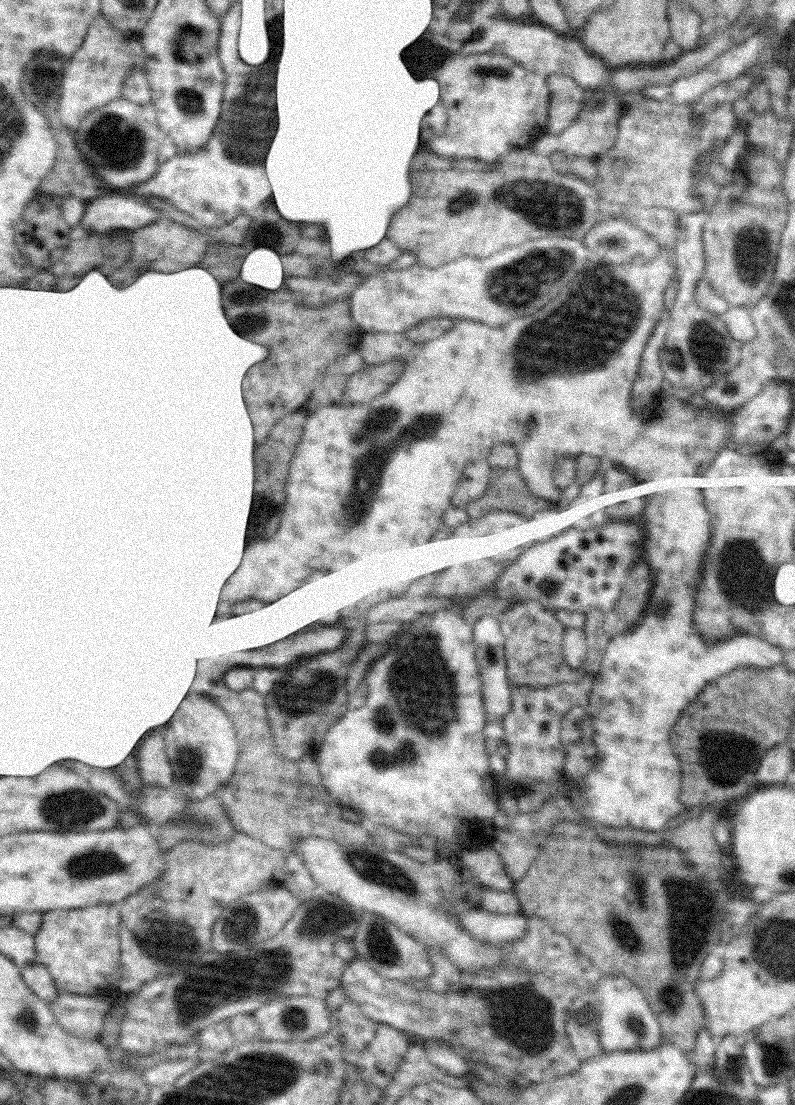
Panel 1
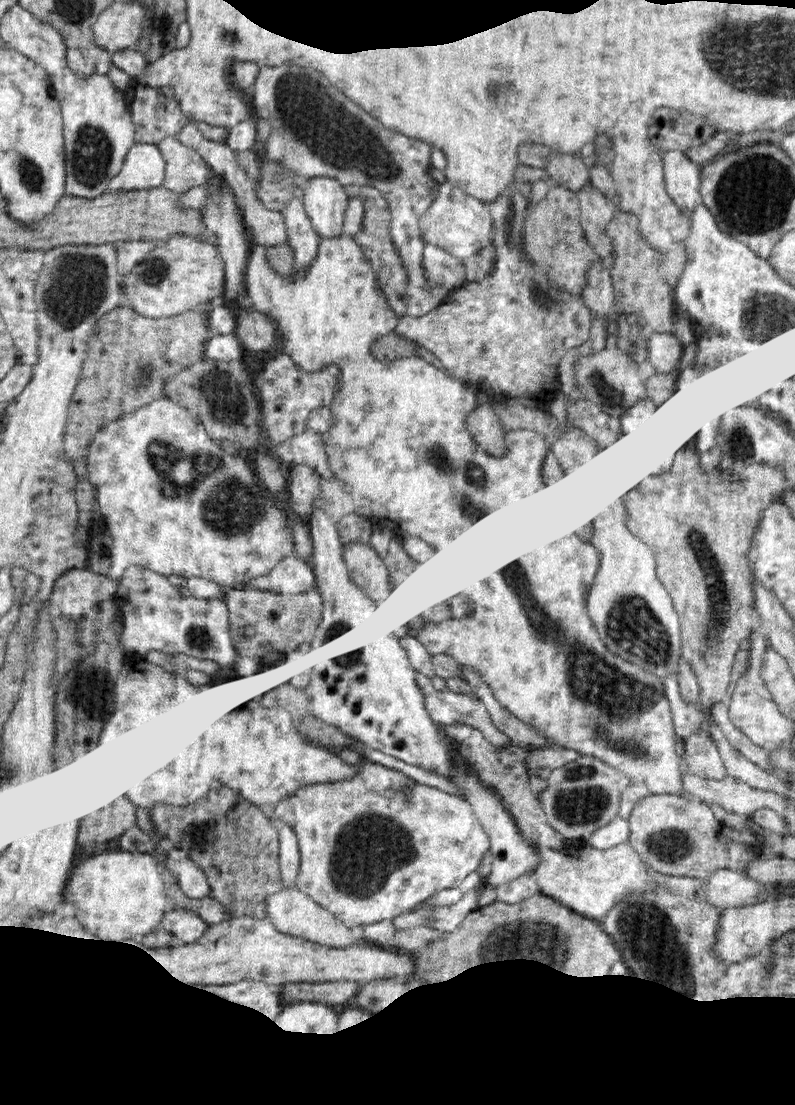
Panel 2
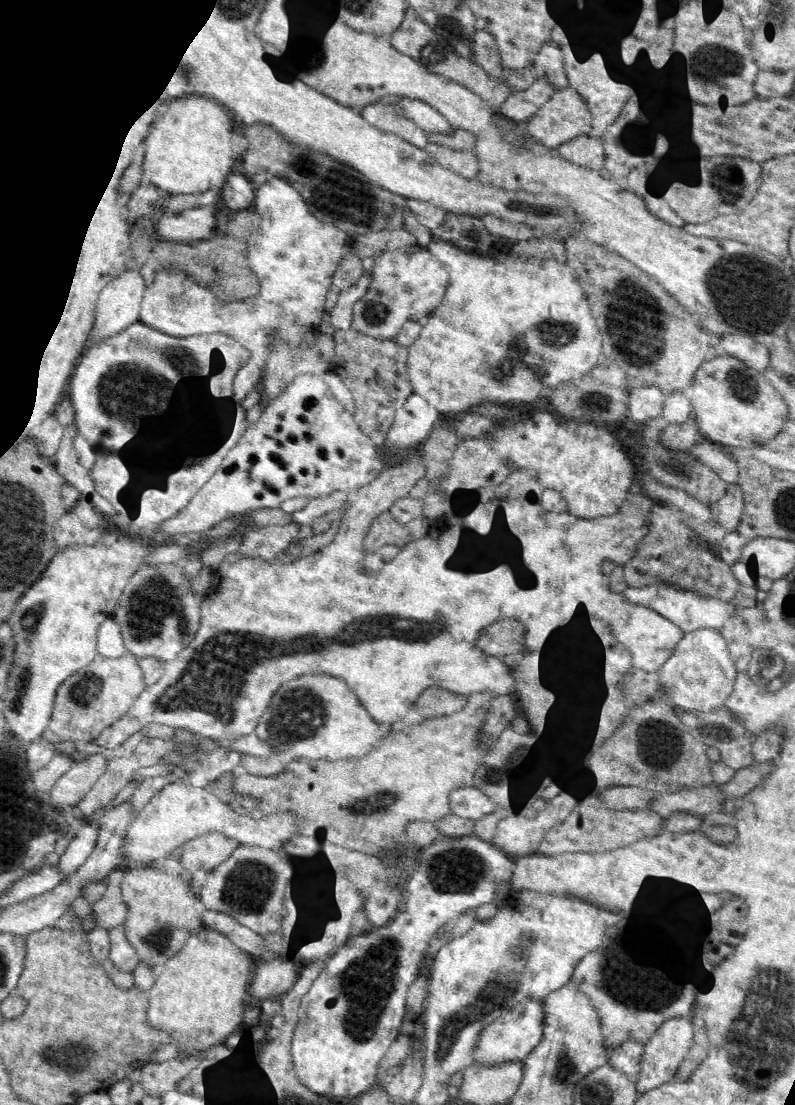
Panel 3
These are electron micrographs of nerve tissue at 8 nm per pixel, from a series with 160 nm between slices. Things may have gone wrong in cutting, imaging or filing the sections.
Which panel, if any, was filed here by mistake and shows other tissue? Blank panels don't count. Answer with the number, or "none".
none

